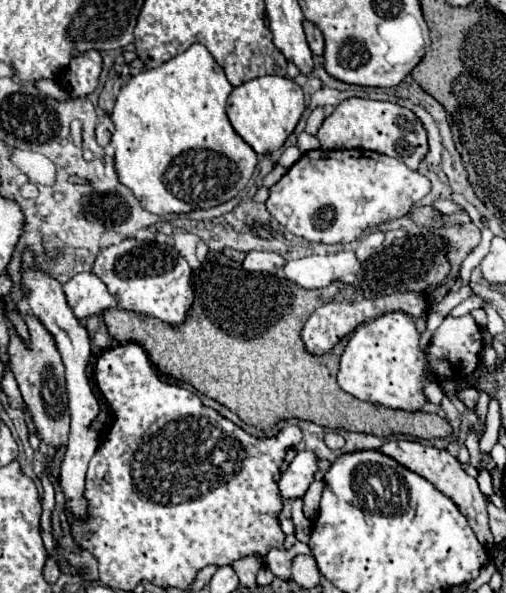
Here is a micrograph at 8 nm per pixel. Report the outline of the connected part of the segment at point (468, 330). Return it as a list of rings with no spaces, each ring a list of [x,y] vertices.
[[[399,310],[361,324],[353,332],[341,354],[341,366],[337,372],[339,386],[347,394],[365,402],[393,410],[417,412],[427,404],[427,398],[423,394],[425,378],[439,378],[439,382],[443,382],[459,376],[469,376],[479,364],[483,336],[479,324],[473,320],[471,314],[459,318],[447,316],[435,330],[431,342],[427,344],[427,350],[421,348],[419,338],[421,334],[415,328],[415,320]]]

